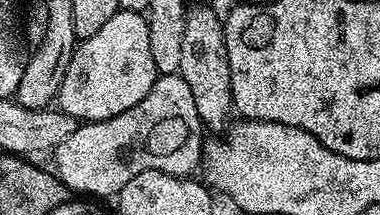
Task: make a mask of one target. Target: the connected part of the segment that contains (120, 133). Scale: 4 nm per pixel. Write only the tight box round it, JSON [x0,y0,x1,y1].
[53,73,203,198]

